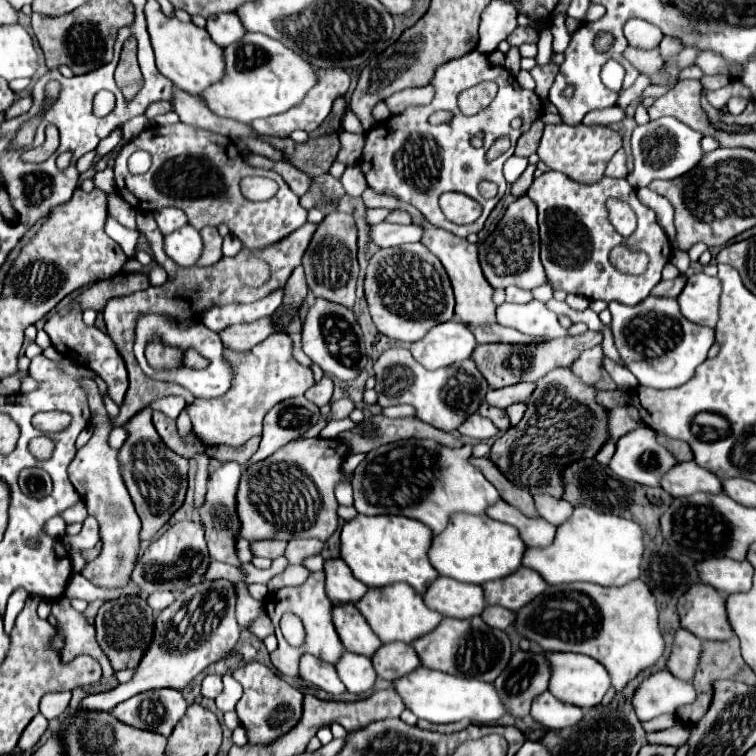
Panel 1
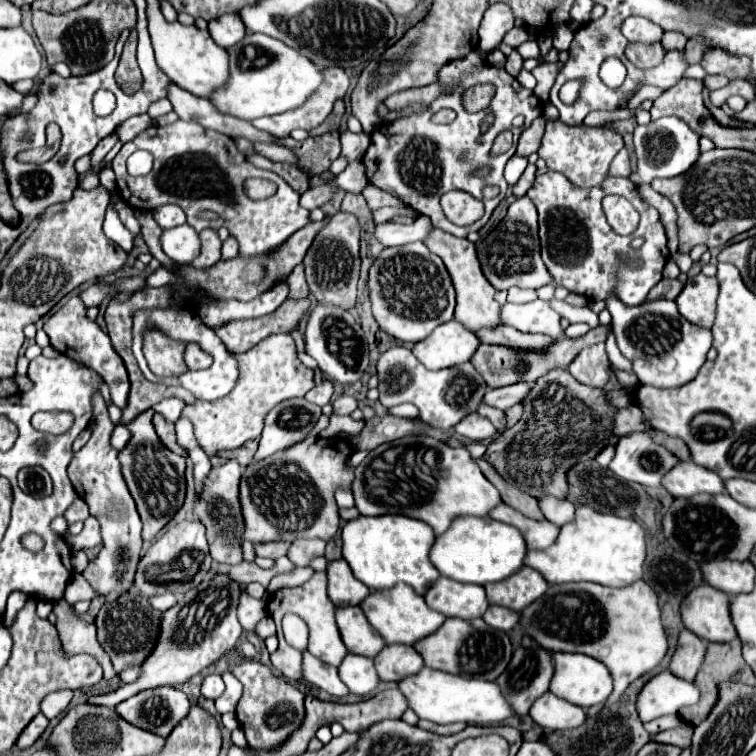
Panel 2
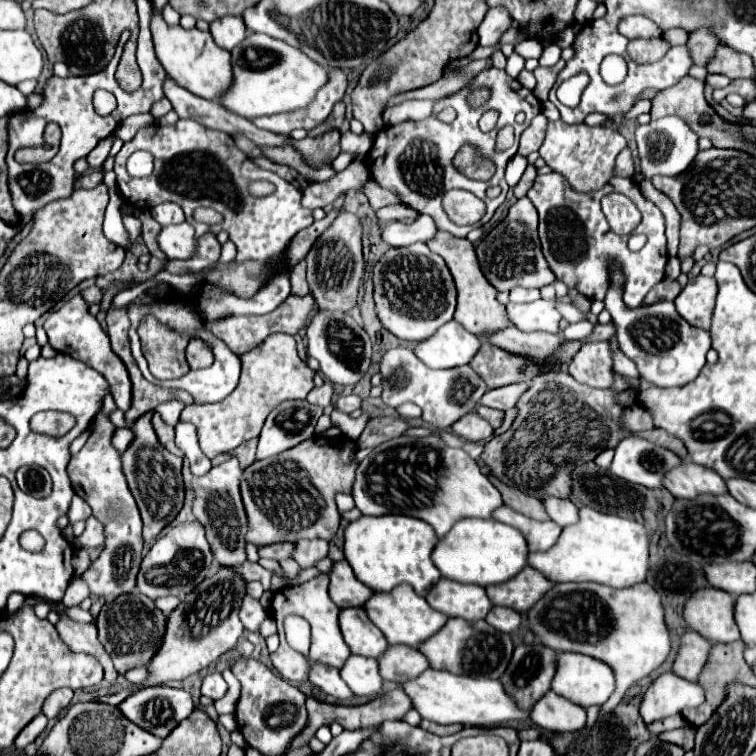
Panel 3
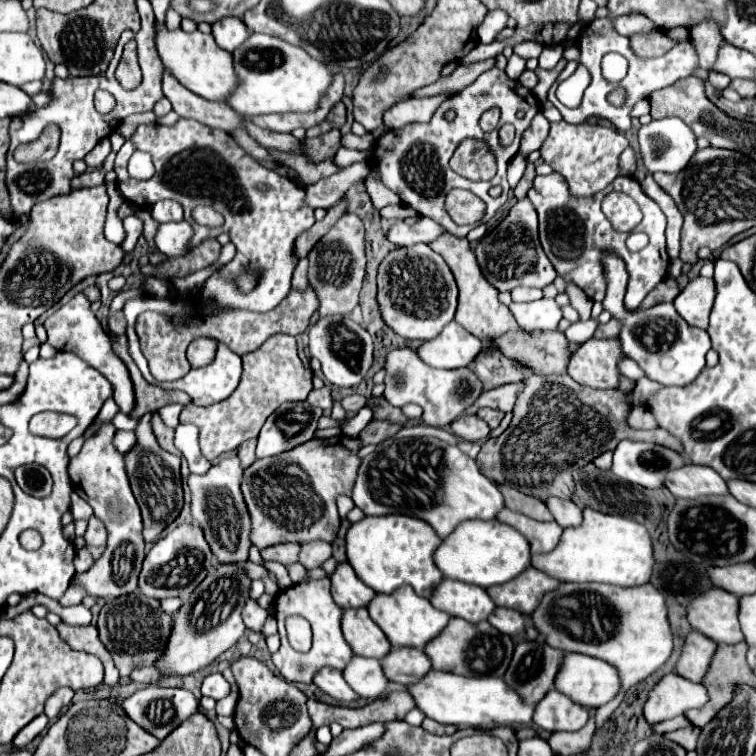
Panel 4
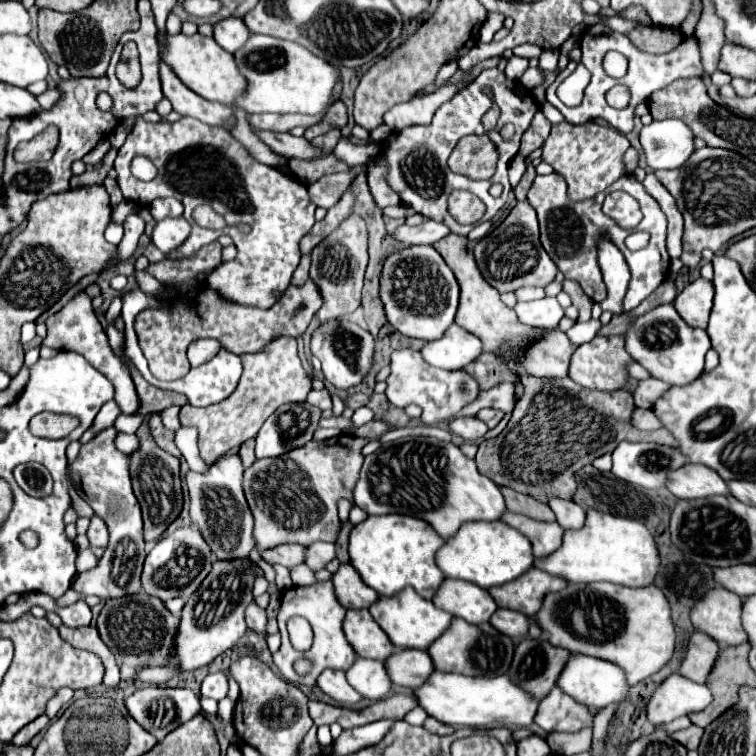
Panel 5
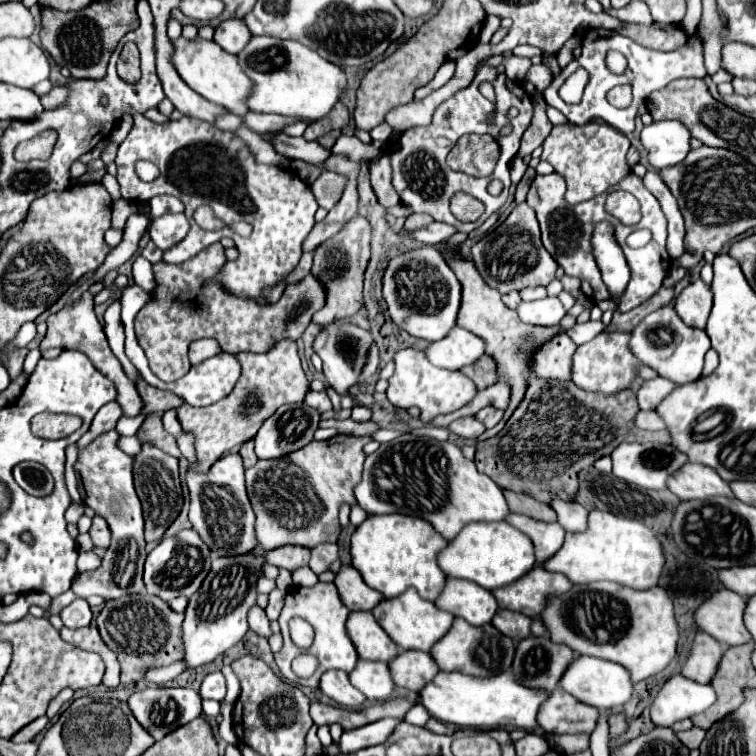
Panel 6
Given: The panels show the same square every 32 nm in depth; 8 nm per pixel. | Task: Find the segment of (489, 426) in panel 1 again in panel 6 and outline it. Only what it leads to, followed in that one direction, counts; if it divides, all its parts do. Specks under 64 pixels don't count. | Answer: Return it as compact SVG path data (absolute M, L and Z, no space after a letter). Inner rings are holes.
M458 418L448 426L448 430L466 440L476 440L486 430L486 426L476 418Z

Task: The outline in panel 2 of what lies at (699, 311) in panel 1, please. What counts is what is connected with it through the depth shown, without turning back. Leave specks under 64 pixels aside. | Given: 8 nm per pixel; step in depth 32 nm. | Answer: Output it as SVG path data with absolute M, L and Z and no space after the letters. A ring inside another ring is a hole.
M704 274L688 278L684 290L676 298L680 314L692 324L712 328L716 316L718 292L720 286L716 278L708 278Z

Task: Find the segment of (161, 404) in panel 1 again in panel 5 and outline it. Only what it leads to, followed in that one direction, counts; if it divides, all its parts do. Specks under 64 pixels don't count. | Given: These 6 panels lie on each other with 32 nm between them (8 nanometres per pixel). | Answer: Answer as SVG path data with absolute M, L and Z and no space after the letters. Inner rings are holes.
M180 406L164 408L164 410L160 412L162 422L164 422L164 426L166 426L166 428L170 428L170 430L178 430L178 428L180 428L180 422L178 422L178 412L180 412Z

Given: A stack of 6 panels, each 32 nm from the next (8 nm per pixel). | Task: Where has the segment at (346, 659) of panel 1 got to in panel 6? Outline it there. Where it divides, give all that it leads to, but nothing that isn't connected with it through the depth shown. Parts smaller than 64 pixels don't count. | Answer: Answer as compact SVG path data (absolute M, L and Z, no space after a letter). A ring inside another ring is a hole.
M358 660L356 670L352 670L348 678L352 686L356 686L368 700L374 700L374 702L388 700L394 692L394 682L392 682L388 664Z

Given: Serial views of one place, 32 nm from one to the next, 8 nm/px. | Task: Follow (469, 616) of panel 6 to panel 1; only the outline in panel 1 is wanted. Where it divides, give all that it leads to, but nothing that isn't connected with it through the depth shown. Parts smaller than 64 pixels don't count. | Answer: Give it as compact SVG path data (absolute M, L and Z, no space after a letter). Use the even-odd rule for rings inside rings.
M438 576L422 598L428 608L448 618L480 616L486 608L484 592L478 584L464 584L446 576Z

